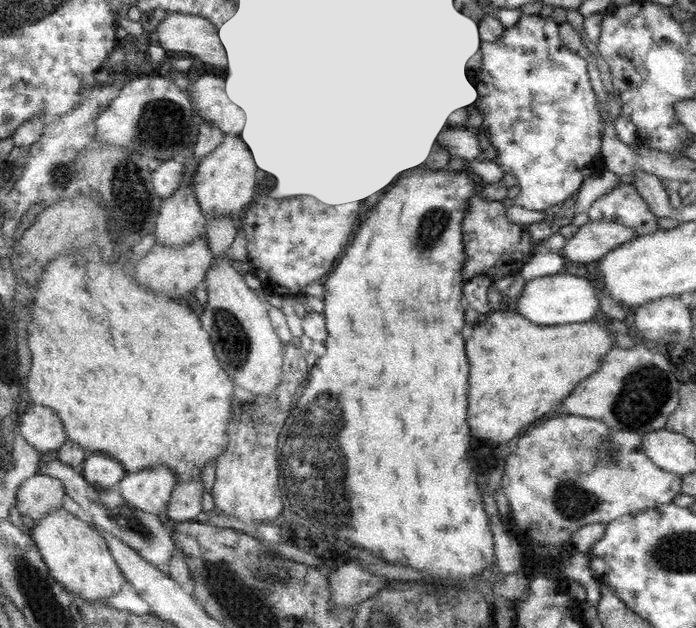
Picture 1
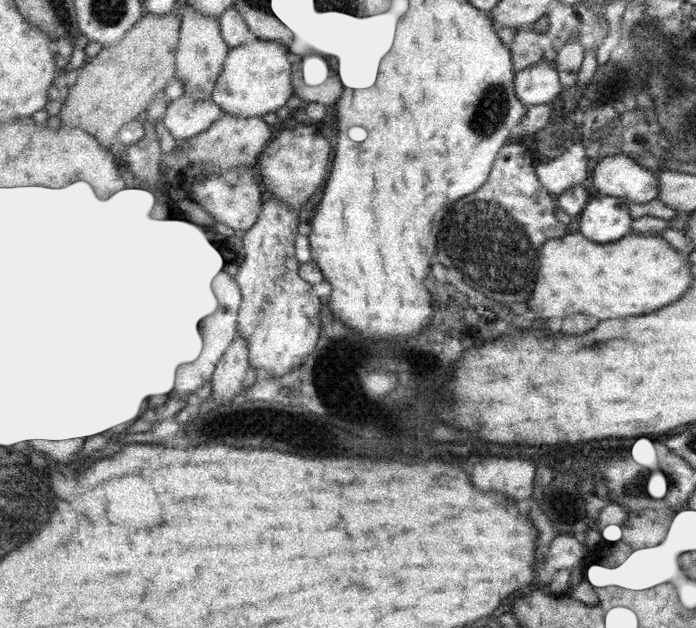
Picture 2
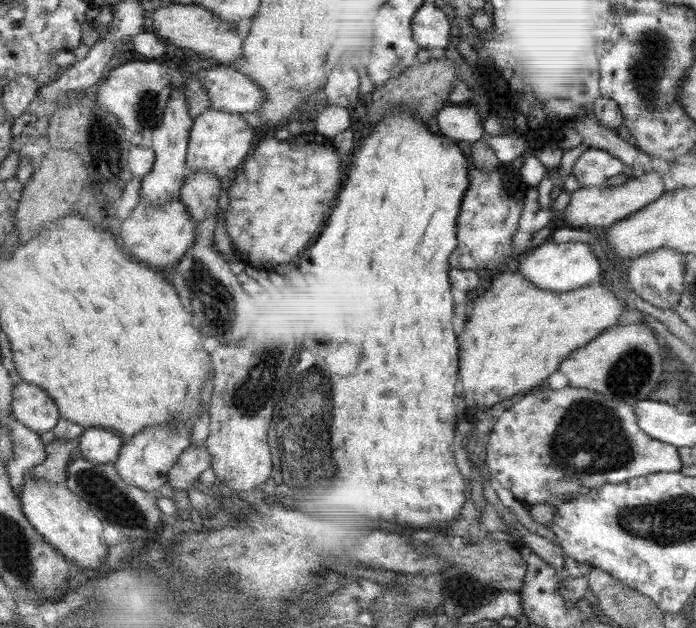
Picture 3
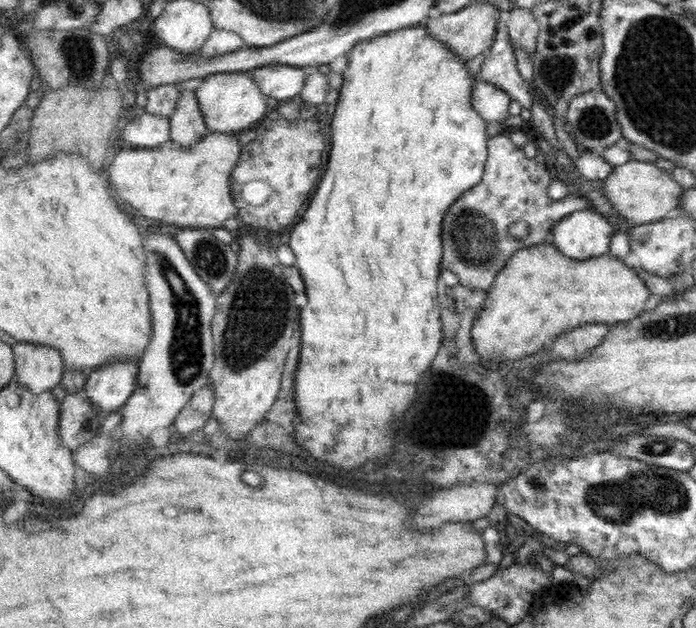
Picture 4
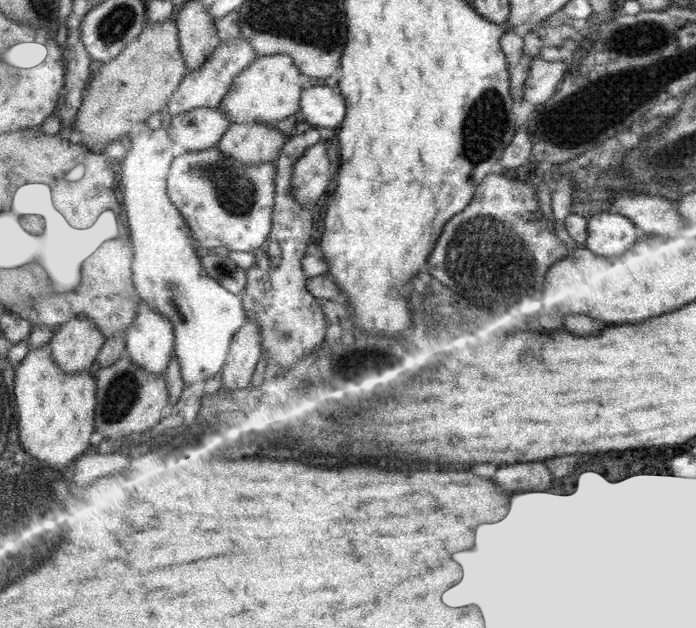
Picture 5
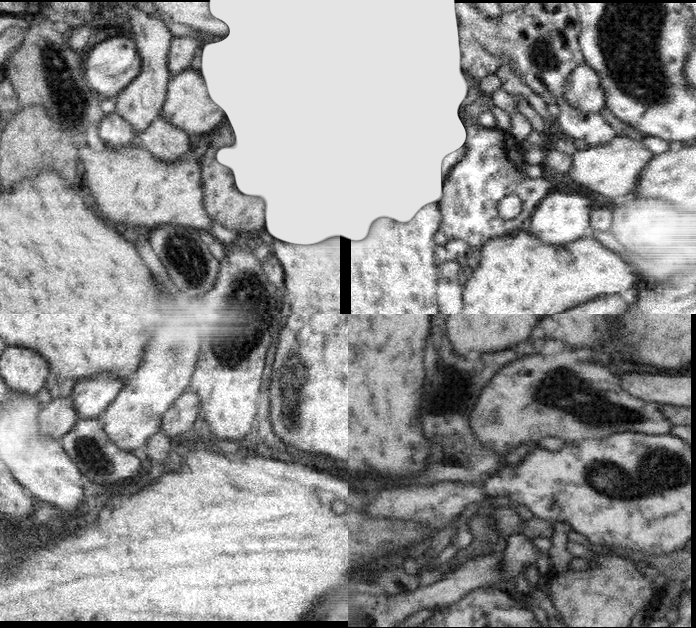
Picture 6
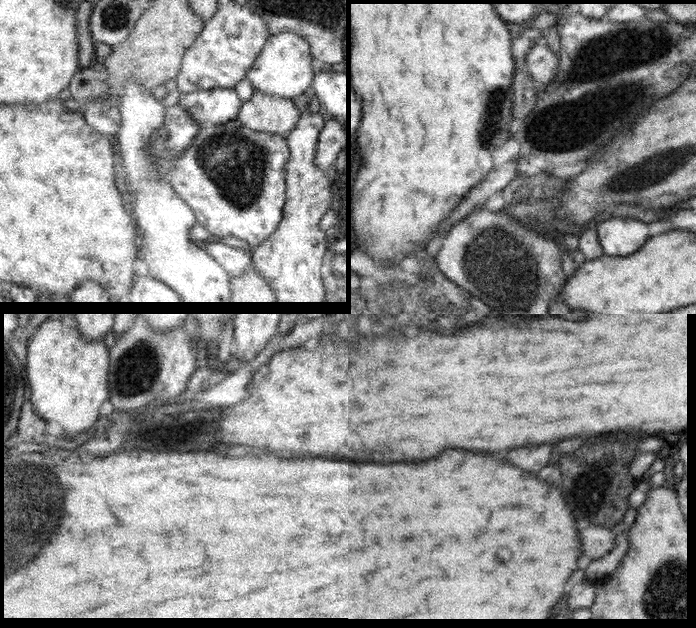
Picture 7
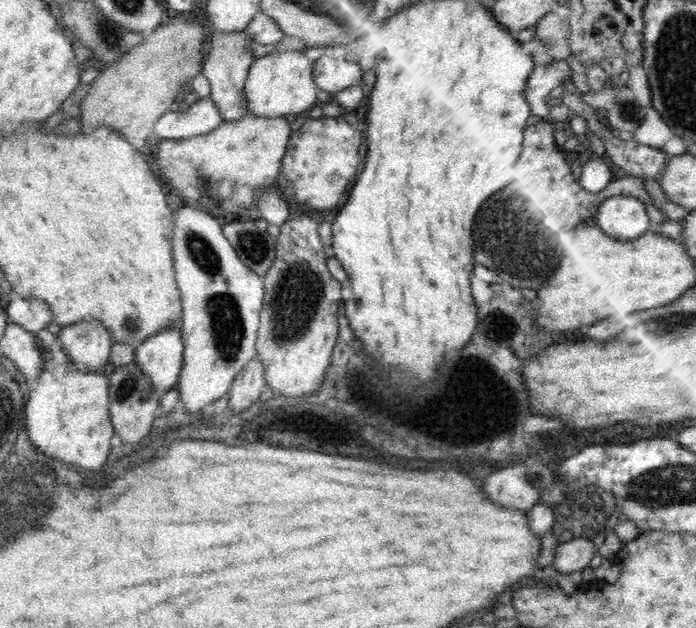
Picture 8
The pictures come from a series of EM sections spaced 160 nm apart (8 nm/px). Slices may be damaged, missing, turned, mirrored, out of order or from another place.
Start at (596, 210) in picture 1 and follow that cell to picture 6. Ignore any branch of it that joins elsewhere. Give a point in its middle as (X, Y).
(591, 127)

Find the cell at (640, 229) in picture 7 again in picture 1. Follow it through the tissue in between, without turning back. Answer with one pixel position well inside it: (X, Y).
(557, 300)

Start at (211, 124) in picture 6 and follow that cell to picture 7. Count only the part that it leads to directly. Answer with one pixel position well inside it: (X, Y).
(284, 70)

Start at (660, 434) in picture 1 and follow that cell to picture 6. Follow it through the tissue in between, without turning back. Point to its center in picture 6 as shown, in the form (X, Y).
(678, 389)

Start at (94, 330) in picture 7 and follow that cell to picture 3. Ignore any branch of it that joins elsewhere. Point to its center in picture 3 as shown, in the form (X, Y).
(31, 405)

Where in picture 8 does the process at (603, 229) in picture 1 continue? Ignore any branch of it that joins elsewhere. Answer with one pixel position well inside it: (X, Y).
(691, 182)

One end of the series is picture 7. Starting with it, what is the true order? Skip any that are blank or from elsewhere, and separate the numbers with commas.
7, 5, 2, 8, 4, 6, 3, 1

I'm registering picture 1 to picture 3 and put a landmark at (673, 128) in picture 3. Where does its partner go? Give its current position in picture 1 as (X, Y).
(694, 159)

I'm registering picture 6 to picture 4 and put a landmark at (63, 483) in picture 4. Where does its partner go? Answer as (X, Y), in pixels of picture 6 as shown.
(65, 473)

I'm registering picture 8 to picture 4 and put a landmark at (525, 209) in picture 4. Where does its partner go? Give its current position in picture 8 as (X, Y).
(557, 197)

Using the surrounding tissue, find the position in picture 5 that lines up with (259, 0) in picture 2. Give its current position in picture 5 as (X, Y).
(253, 20)

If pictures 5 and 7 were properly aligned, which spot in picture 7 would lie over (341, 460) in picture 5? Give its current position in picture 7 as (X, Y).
(341, 451)

